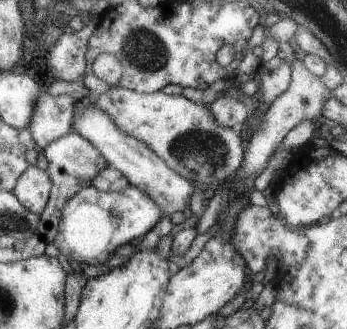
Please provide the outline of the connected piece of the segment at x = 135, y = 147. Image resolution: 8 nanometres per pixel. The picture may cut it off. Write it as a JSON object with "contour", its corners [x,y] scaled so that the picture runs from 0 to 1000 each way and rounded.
{"contour":[[[268,325],[268,331],[239,331],[222,350],[210,343],[205,398],[228,410],[228,416],[239,416],[245,429],[256,429],[262,447],[297,477],[297,489],[311,508],[349,526],[369,559],[395,568],[409,587],[418,587],[421,599],[441,605],[447,623],[464,635],[464,666],[441,696],[424,714],[415,714],[418,720],[403,739],[383,751],[343,751],[311,790],[311,812],[320,818],[360,802],[389,763],[406,763],[406,757],[441,763],[455,726],[490,711],[496,678],[487,672],[487,653],[510,641],[527,644],[527,632],[548,611],[553,587],[568,571],[539,544],[516,538],[504,520],[487,514],[415,432],[395,429],[389,416],[372,416],[366,404],[352,404],[349,392],[337,392],[337,380],[326,377],[320,356],[303,337],[285,337],[285,331]]]}

